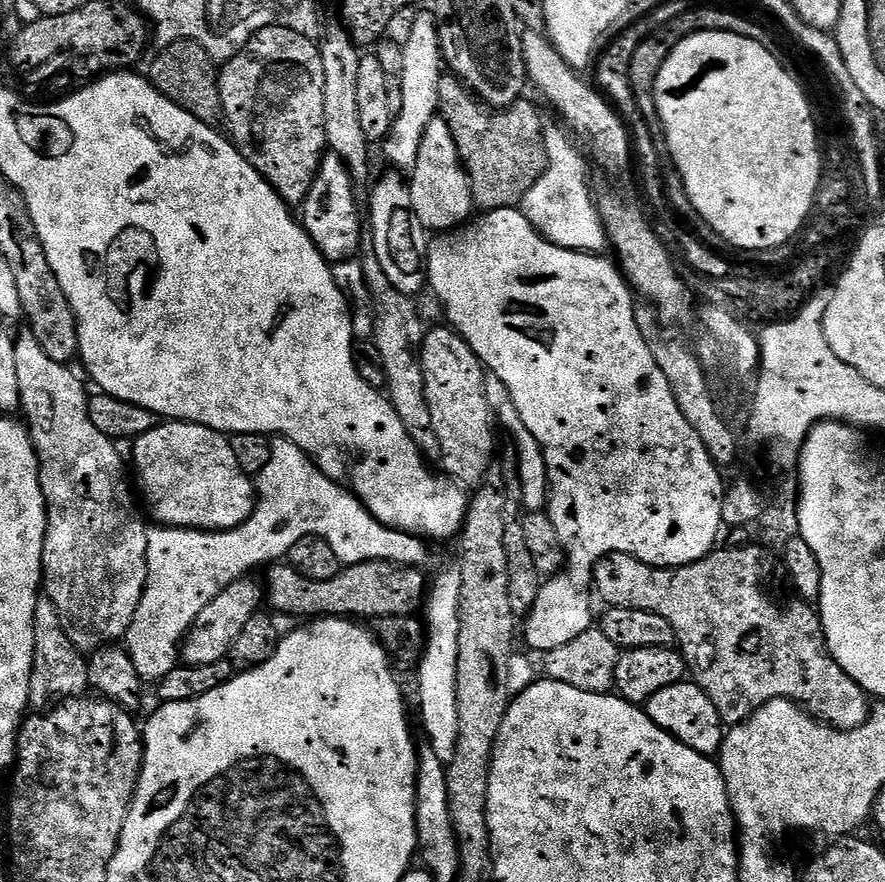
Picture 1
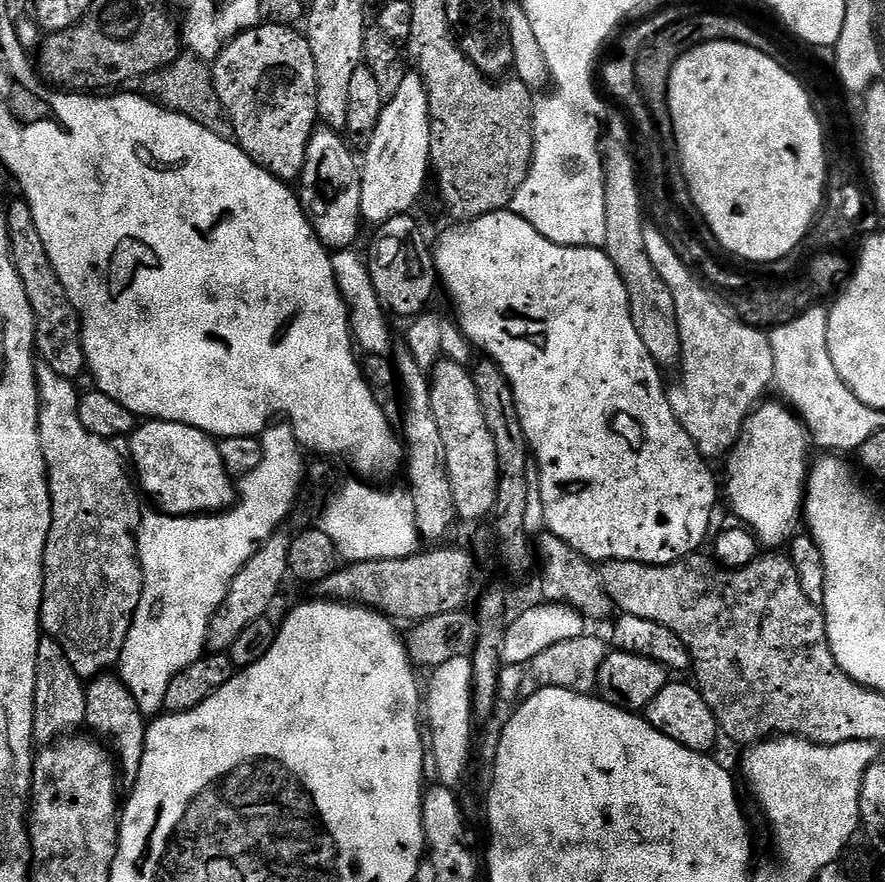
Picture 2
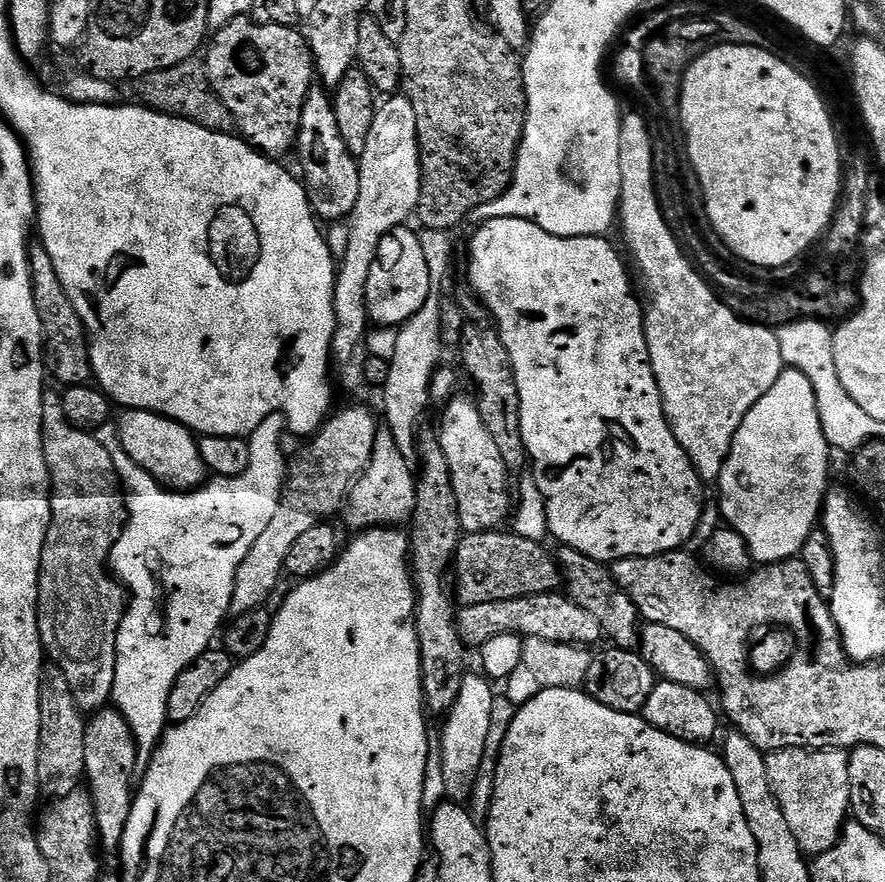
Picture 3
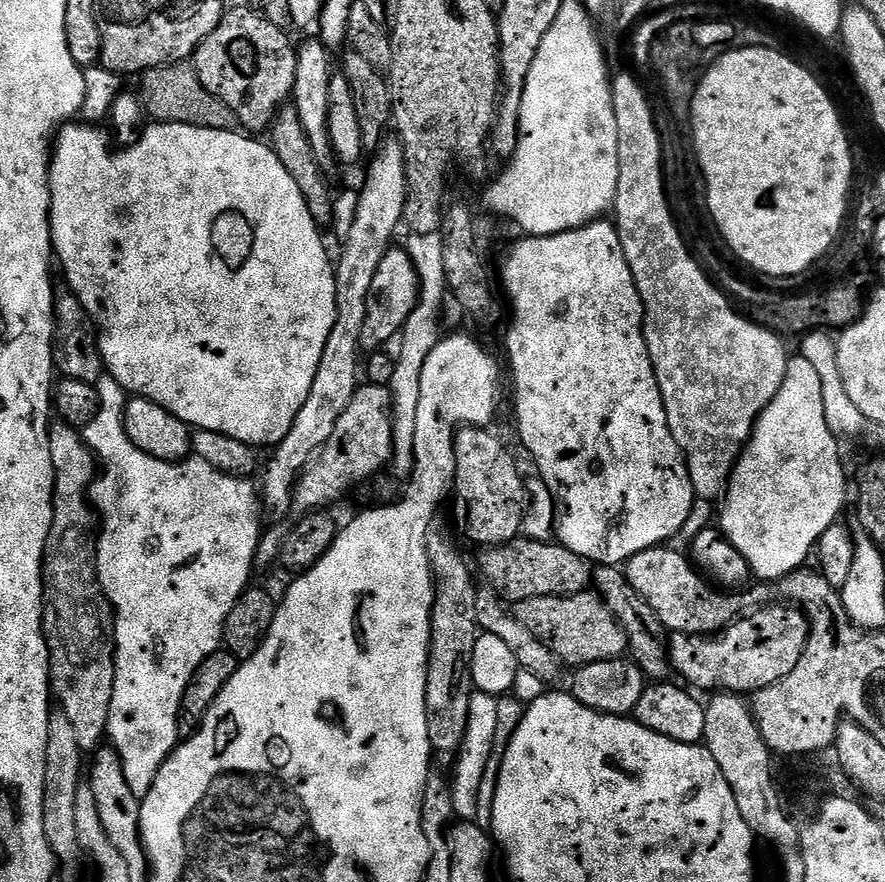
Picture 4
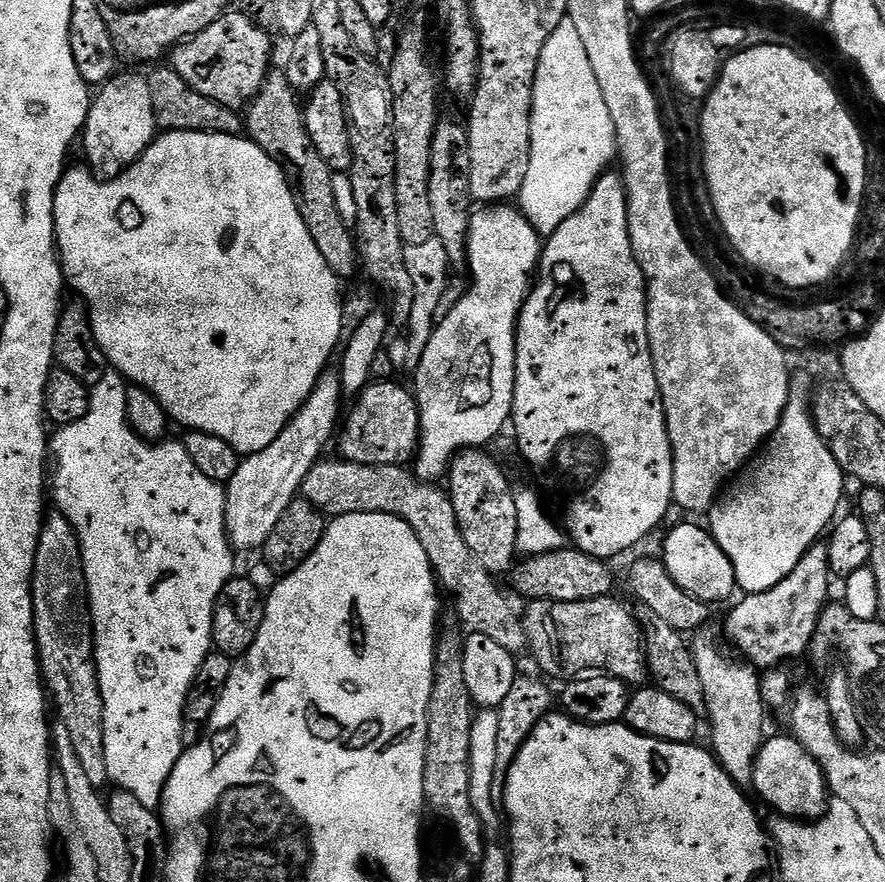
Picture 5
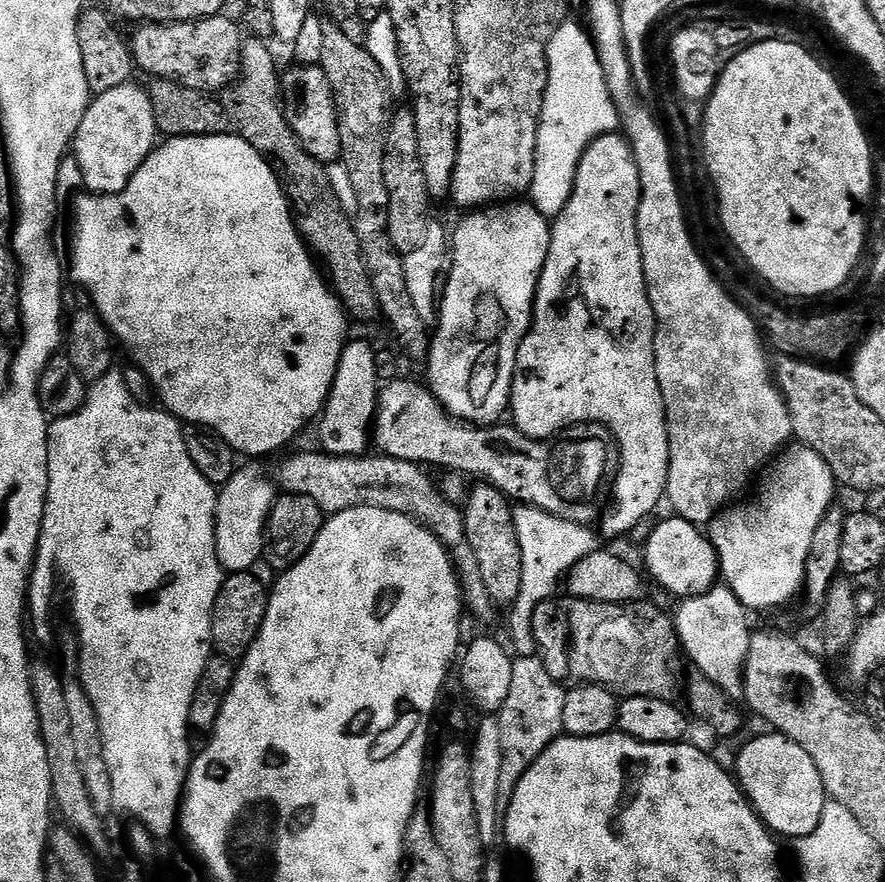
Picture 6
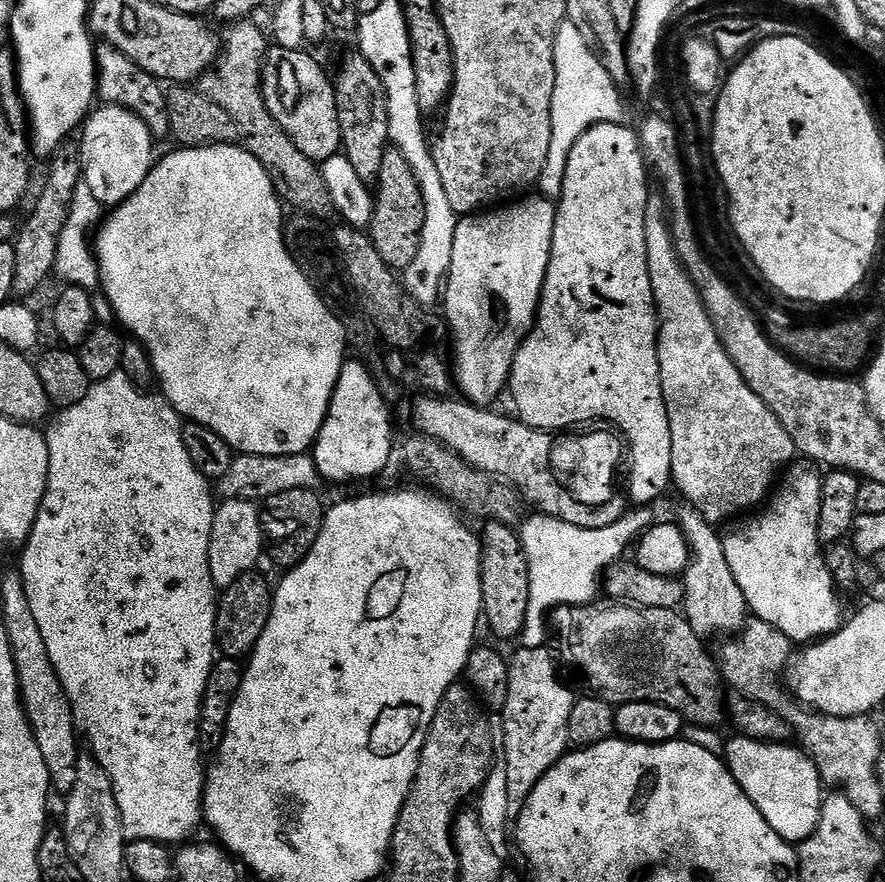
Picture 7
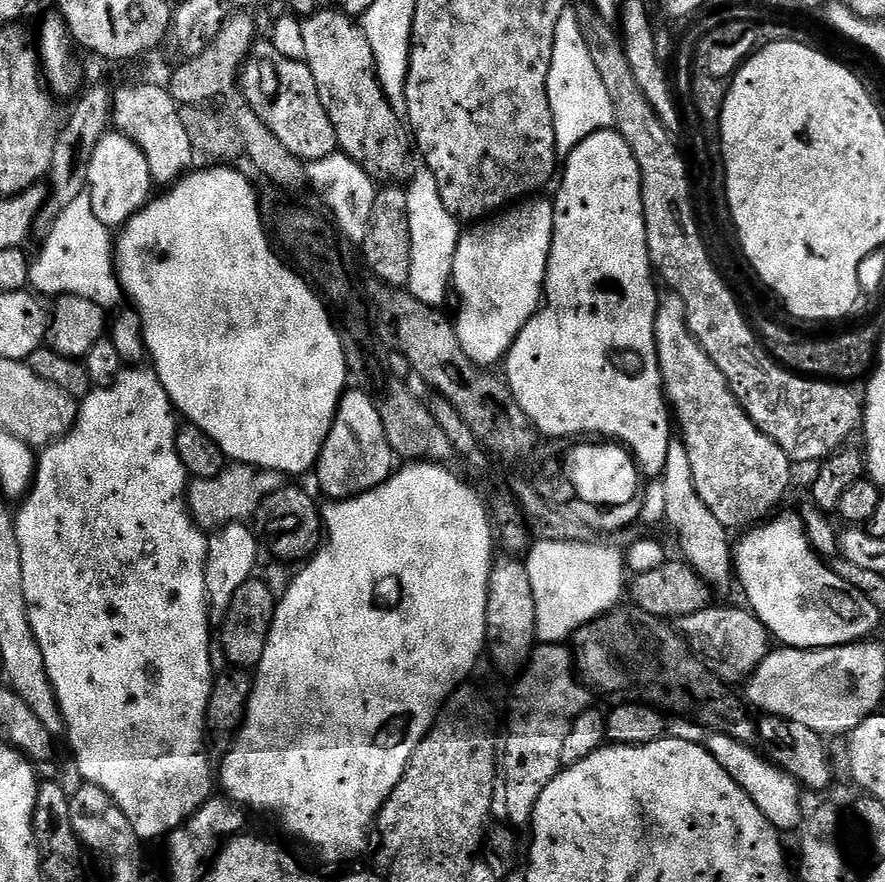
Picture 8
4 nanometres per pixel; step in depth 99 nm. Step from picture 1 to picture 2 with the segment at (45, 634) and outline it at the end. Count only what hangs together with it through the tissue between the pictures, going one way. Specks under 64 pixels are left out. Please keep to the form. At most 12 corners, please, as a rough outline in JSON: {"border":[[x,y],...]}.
{"border":[[41,639],[33,741],[47,746],[86,718],[86,684],[66,650]]}

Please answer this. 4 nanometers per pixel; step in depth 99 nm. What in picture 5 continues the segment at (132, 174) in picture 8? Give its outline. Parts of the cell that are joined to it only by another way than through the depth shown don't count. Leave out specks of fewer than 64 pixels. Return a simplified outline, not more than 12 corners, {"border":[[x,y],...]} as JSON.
{"border":[[117,73],[89,105],[87,165],[112,179],[158,134],[145,75]]}

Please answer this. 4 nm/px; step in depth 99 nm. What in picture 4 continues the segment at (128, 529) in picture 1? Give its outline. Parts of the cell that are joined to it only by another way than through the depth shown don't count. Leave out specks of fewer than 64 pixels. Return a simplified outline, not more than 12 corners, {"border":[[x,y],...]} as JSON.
{"border":[[53,423],[48,678],[81,752],[106,740],[114,616],[86,499],[98,464]]}

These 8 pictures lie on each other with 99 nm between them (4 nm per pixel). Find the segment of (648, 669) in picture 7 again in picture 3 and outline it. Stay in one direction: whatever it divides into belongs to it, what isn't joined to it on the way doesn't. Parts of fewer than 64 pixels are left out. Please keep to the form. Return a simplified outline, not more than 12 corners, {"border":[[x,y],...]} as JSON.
{"border":[[559,591],[466,604],[469,649],[514,632],[593,646],[598,618]]}

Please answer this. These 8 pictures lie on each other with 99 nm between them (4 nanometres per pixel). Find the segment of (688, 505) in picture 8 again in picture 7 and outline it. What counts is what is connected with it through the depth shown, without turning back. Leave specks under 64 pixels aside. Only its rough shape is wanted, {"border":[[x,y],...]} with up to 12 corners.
{"border":[[695,508],[682,615],[697,636],[735,634],[744,597],[721,533]]}

